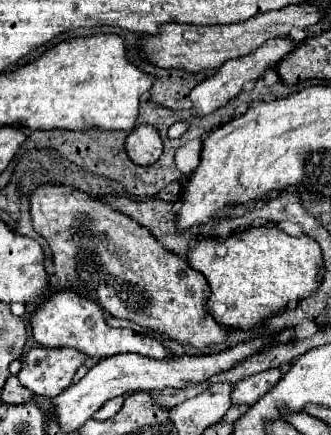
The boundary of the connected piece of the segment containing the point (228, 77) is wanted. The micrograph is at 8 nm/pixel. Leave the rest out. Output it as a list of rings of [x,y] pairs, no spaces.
[[[281,36],[281,38],[269,40],[267,44],[259,46],[255,52],[251,52],[251,54],[243,56],[243,58],[235,58],[235,60],[225,62],[225,64],[221,66],[221,70],[217,70],[215,76],[205,78],[203,82],[199,82],[190,92],[189,98],[191,102],[193,102],[191,114],[199,118],[199,116],[211,114],[211,112],[213,112],[215,108],[219,108],[219,106],[225,106],[231,98],[235,98],[235,96],[243,90],[243,86],[245,86],[247,82],[257,82],[257,80],[259,80],[269,68],[273,68],[285,54],[289,54],[289,52],[293,50],[293,46],[295,46],[295,42],[293,42],[289,36]]]

